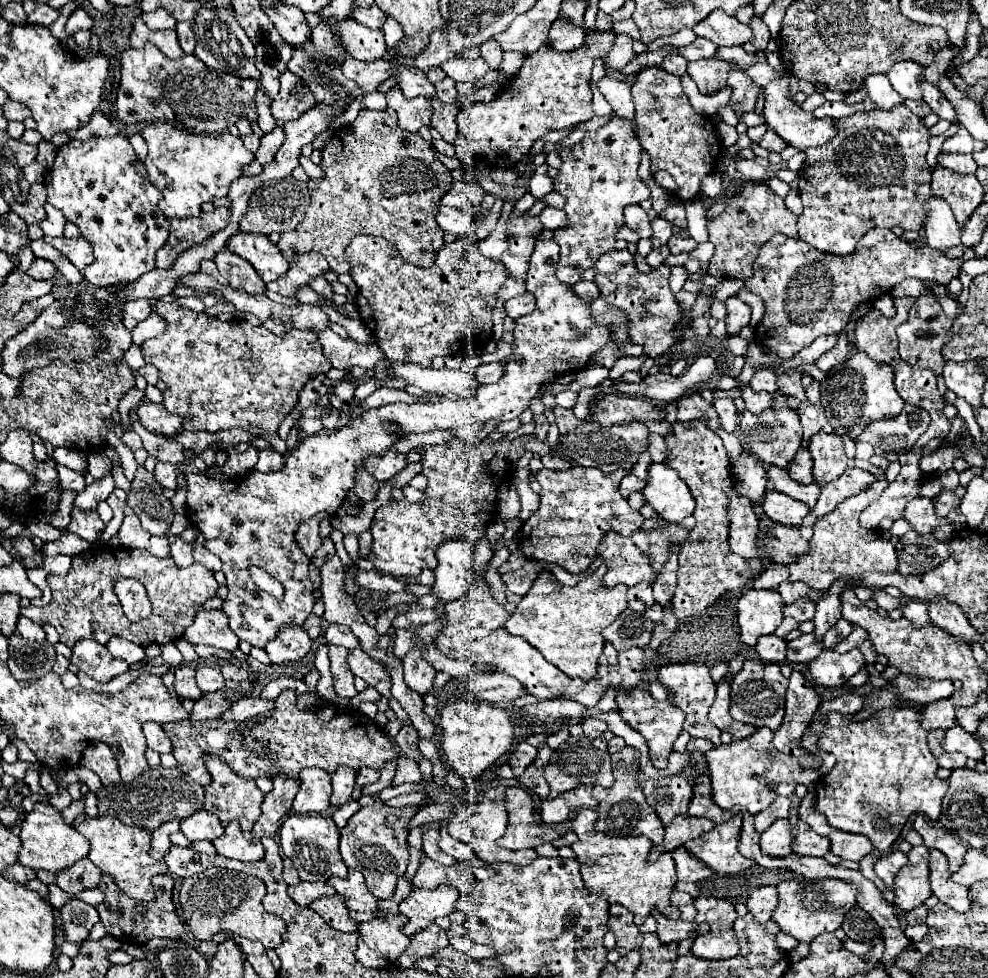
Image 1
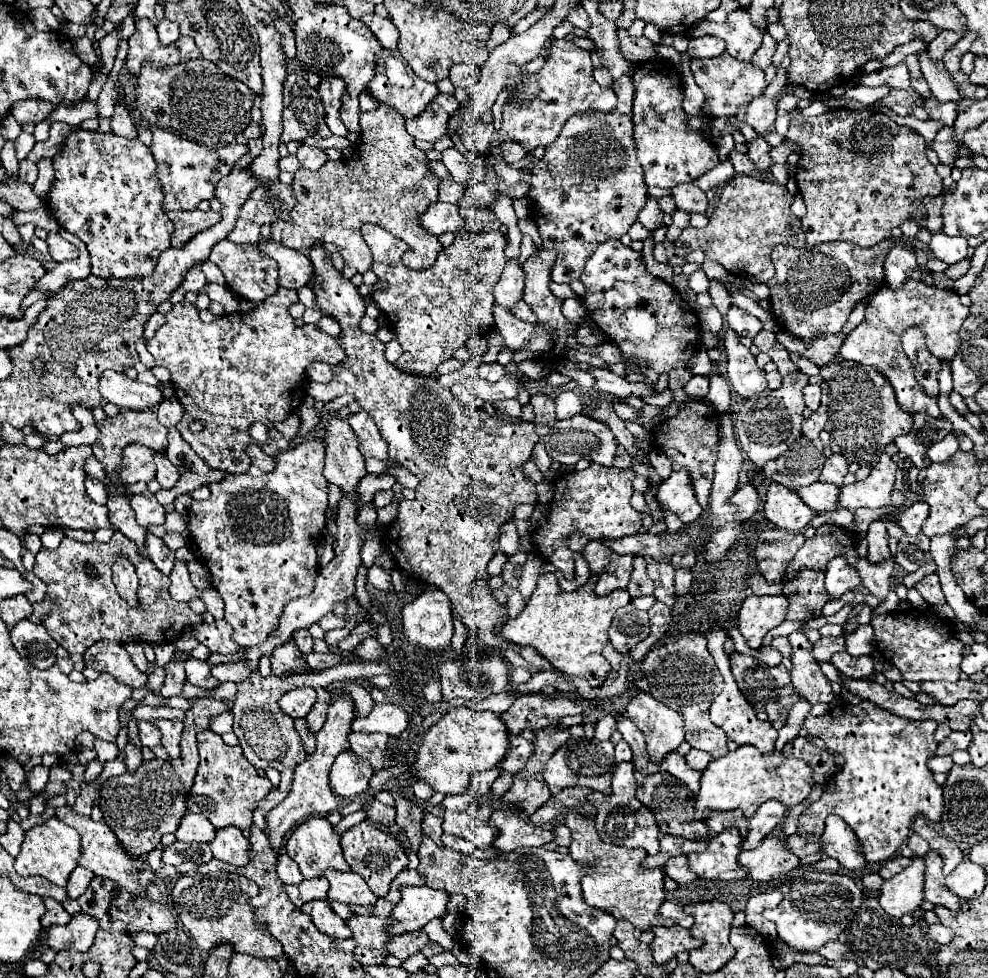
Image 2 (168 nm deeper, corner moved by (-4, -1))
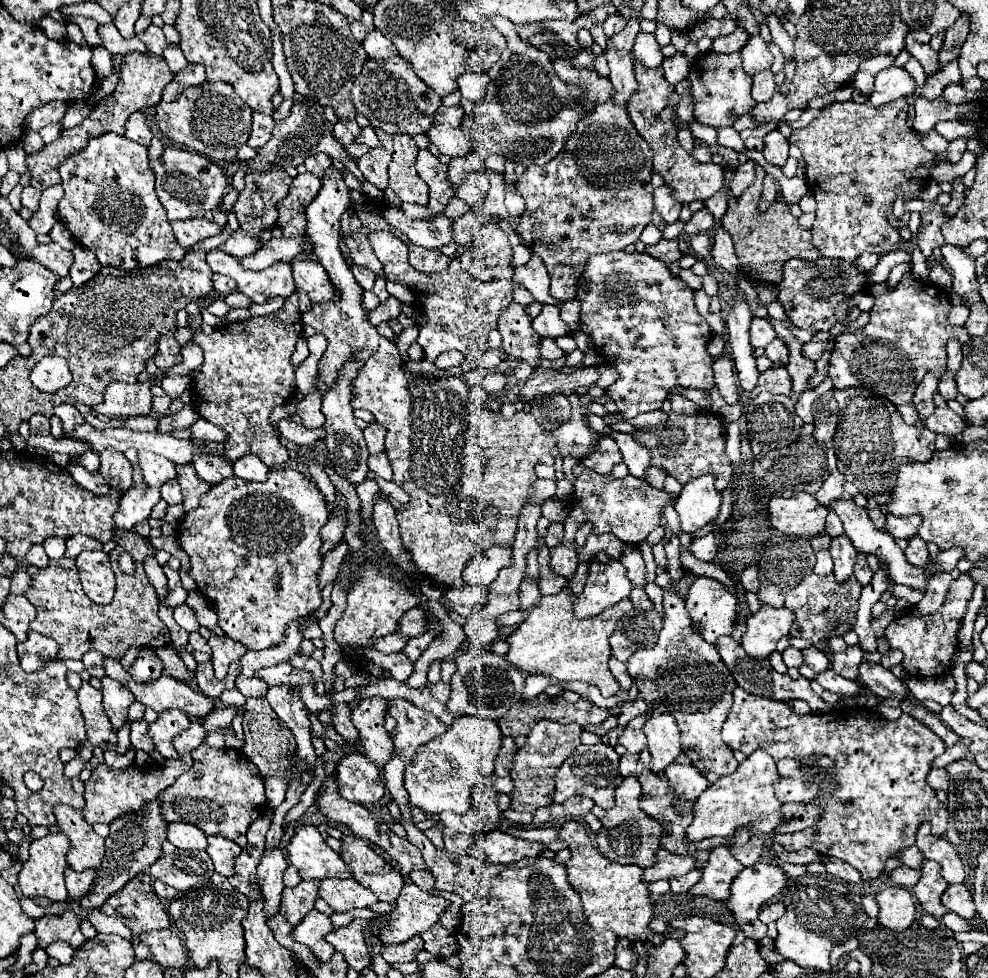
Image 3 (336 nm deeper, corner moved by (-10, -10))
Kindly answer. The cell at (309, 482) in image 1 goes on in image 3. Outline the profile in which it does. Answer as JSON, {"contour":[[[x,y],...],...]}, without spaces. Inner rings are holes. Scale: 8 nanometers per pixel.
{"contour":[[[289,466],[271,470],[263,484],[235,476],[211,486],[211,490],[201,496],[199,506],[185,514],[179,524],[179,544],[189,554],[191,578],[197,582],[201,594],[217,604],[219,626],[229,638],[241,642],[247,650],[271,648],[279,644],[283,628],[291,620],[315,612],[321,606],[321,528],[327,520],[325,496],[305,474]]]}

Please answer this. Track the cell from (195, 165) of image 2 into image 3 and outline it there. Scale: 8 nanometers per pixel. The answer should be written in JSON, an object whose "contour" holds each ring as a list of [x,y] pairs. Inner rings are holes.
{"contour":[[[165,146],[163,154],[153,162],[153,170],[157,178],[155,190],[167,210],[169,222],[199,218],[205,212],[219,208],[221,198],[227,192],[227,186],[231,184],[223,166],[217,166],[215,162],[197,152],[187,152],[175,146]]]}

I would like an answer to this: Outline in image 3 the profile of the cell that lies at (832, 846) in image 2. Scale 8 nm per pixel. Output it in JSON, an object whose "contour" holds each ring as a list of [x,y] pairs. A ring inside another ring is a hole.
{"contour":[[[823,858],[823,864],[825,864],[827,872],[833,874],[835,878],[841,878],[845,882],[861,882],[861,874],[839,858]]]}

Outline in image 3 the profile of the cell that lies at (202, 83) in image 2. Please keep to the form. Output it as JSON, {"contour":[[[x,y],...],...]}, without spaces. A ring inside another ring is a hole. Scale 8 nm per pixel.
{"contour":[[[205,82],[201,86],[189,86],[173,102],[159,102],[155,108],[157,126],[169,140],[183,144],[183,148],[199,152],[213,162],[233,160],[237,156],[237,148],[243,146],[251,134],[253,110],[227,82]]]}

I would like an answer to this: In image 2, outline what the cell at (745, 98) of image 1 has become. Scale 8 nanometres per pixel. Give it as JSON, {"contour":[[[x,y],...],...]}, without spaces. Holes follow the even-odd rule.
{"contour":[[[757,97],[747,105],[747,117],[745,123],[753,127],[753,131],[759,137],[765,137],[775,129],[775,99],[767,97]]]}

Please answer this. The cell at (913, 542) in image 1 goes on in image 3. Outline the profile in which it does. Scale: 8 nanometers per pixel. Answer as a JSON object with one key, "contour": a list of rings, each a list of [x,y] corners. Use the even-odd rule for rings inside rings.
{"contour":[[[919,536],[911,538],[909,540],[909,546],[905,548],[905,556],[907,556],[907,562],[911,566],[917,566],[917,568],[925,568],[927,562],[929,562],[929,550],[927,550],[927,542],[921,540]]]}

